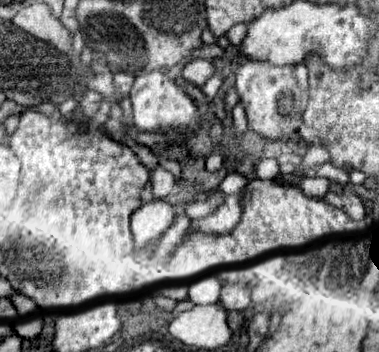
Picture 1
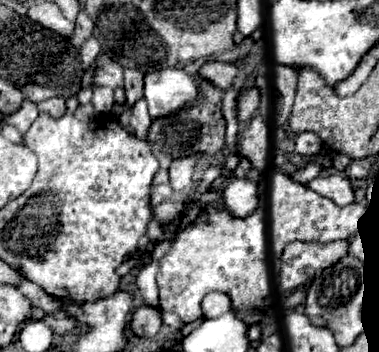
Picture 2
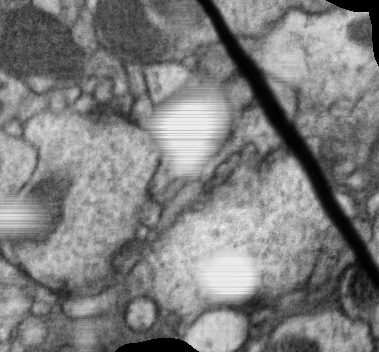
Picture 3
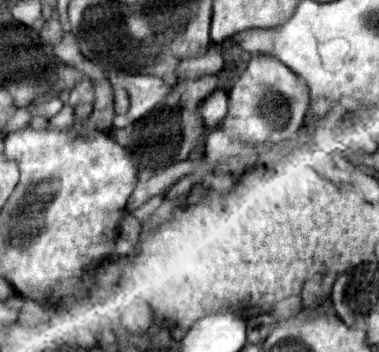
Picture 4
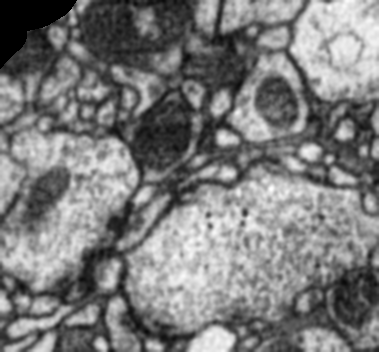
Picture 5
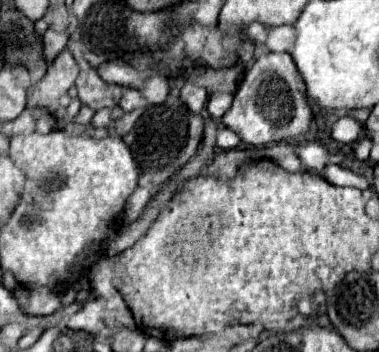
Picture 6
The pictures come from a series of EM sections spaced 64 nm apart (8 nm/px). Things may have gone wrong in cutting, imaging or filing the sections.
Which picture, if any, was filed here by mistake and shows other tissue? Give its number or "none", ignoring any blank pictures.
none

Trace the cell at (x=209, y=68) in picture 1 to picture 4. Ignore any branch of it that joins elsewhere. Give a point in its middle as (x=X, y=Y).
(x=194, y=91)

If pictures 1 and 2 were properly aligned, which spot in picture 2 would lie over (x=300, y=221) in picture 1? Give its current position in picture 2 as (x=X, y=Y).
(x=285, y=207)

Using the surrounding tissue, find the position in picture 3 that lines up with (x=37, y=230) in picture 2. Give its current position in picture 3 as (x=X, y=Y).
(x=38, y=224)

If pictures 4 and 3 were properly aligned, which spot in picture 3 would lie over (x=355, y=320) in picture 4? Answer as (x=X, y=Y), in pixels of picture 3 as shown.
(x=360, y=314)

